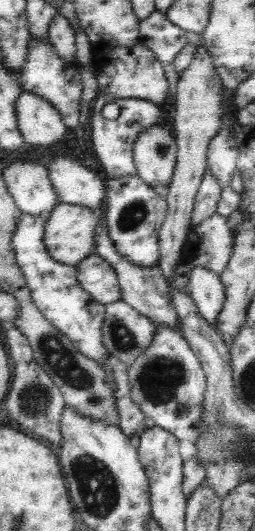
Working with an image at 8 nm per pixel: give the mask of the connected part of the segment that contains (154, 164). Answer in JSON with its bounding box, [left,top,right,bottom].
[132,125,177,196]

